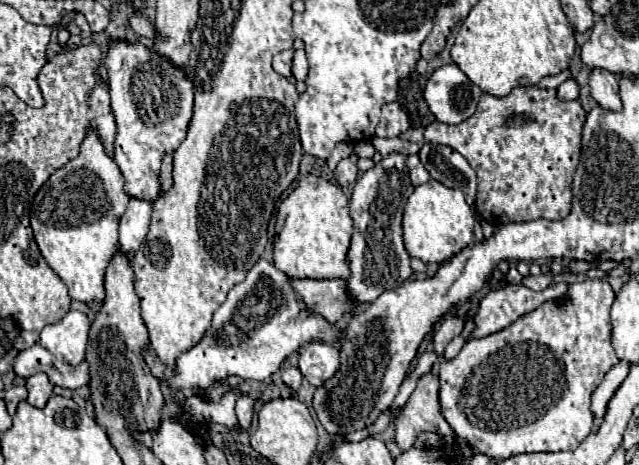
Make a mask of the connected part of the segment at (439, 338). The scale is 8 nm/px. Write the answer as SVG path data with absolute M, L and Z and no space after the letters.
M447 317L447 319L441 323L441 327L435 331L435 337L433 337L433 349L435 349L435 353L437 353L437 355L443 355L445 345L447 345L453 337L461 335L461 331L463 331L463 321L461 321L459 317Z

